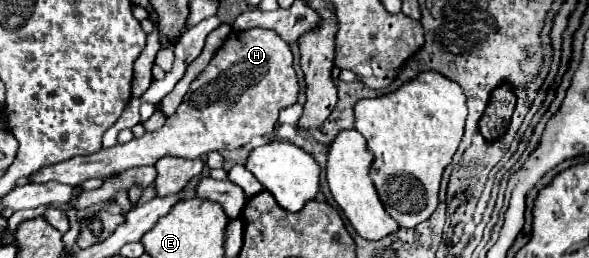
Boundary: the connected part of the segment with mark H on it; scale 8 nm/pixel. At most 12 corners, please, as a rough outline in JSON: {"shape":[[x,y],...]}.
{"shape":[[232,31],[166,125],[30,183],[82,185],[164,155],[272,133],[296,103],[292,51]]}

